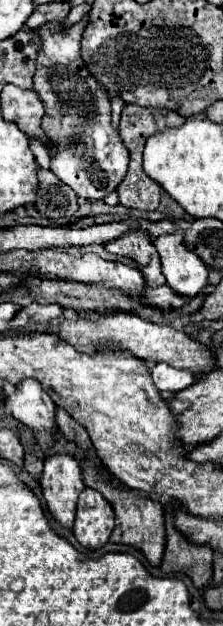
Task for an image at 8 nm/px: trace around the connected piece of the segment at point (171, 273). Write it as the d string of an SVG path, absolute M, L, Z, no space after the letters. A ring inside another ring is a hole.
M179 228L173 234L161 234L153 240L153 246L159 252L163 274L167 284L179 294L199 294L207 284L207 266L203 260L183 246L183 230Z

